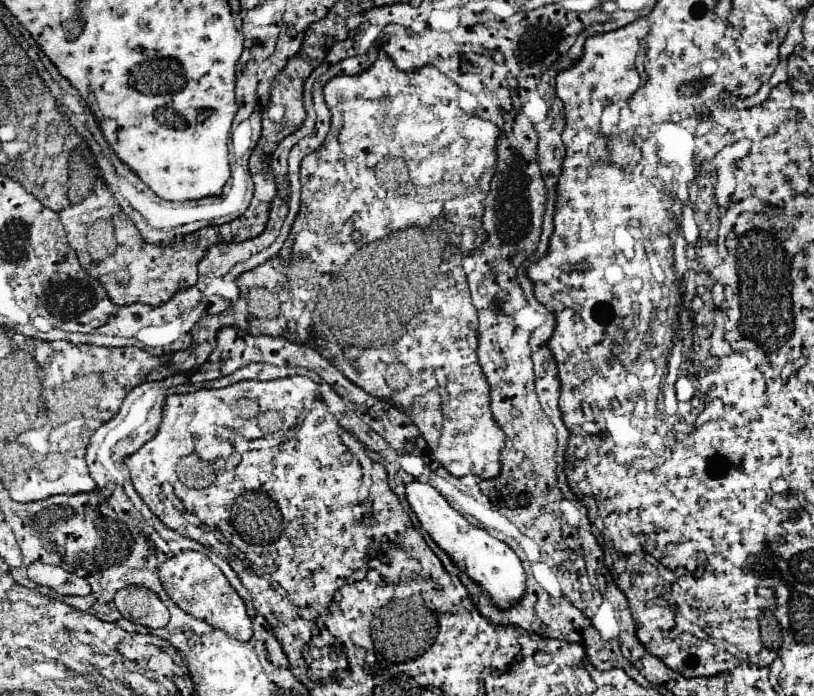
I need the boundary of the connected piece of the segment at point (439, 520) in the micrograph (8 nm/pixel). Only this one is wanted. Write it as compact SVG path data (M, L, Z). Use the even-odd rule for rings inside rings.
M418 480L408 482L406 484L406 500L412 506L412 510L416 512L422 528L430 534L430 538L454 560L454 564L462 572L466 572L474 582L478 582L484 588L484 592L488 592L500 608L510 608L524 596L526 572L522 568L520 558L506 542L494 538L484 528L472 526L430 484L422 484Z

